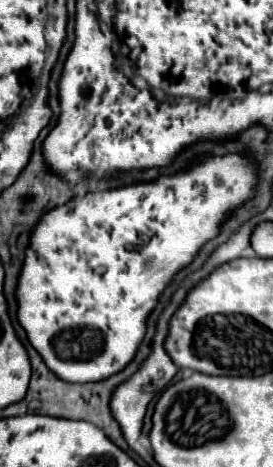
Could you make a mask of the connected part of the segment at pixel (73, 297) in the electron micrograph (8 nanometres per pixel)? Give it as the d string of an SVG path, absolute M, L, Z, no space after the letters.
M225 155L225 157L207 157L203 159L201 165L195 165L189 171L177 173L173 177L161 177L153 183L141 183L141 185L131 185L131 187L123 187L117 191L95 191L95 193L87 193L81 201L73 201L67 203L63 207L55 207L51 209L41 223L35 227L33 231L33 239L31 239L31 247L27 249L27 257L25 257L25 265L19 277L19 287L17 287L17 301L19 301L19 323L25 327L27 337L31 341L31 345L39 351L39 355L43 357L45 365L63 381L69 383L89 383L89 381L101 381L107 379L109 375L121 371L135 355L143 335L145 335L145 319L147 315L153 311L153 307L157 305L157 297L159 293L169 285L171 277L185 267L187 263L191 263L193 255L199 251L199 247L213 239L219 231L219 223L223 221L223 217L239 207L245 199L249 199L253 195L253 185L257 183L257 167L251 159L241 157L241 155Z

